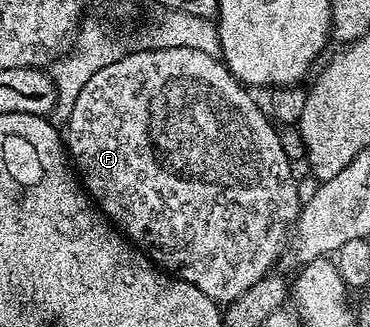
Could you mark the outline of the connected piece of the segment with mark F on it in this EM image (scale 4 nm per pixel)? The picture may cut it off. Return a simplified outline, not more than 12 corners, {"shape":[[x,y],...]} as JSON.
{"shape":[[129,50],[63,132],[92,203],[221,306],[303,203],[220,59]]}

